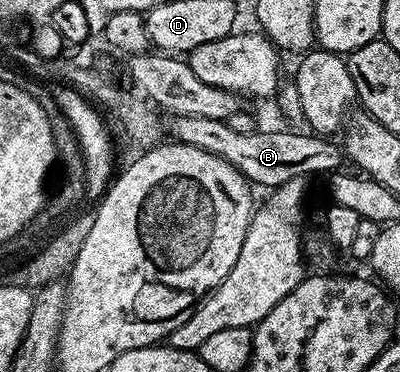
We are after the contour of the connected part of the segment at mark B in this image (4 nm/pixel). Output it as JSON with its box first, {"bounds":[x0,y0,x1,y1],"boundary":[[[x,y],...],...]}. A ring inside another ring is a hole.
{"bounds":[171,117,345,191],"boundary":[[[175,117],[171,133],[176,142],[201,147],[206,153],[225,159],[238,173],[242,173],[252,186],[264,185],[267,191],[288,183],[291,179],[310,178],[310,173],[330,175],[345,161],[342,144],[311,131],[287,131],[289,133],[242,133],[233,131],[226,121],[204,117]]]}

